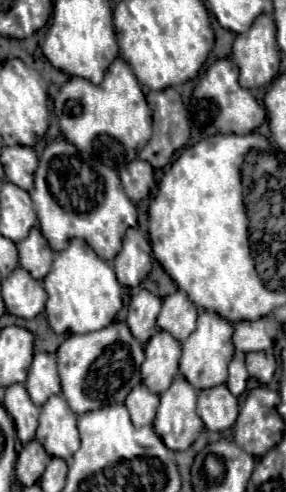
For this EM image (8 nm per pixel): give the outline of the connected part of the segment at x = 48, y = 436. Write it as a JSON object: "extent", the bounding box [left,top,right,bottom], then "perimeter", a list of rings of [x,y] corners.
{"extent":[36,396,80,460],"perimeter":[[[52,396],[42,406],[36,440],[46,448],[50,456],[68,460],[80,448],[76,420],[78,416],[70,410],[66,400],[62,396]]]}

